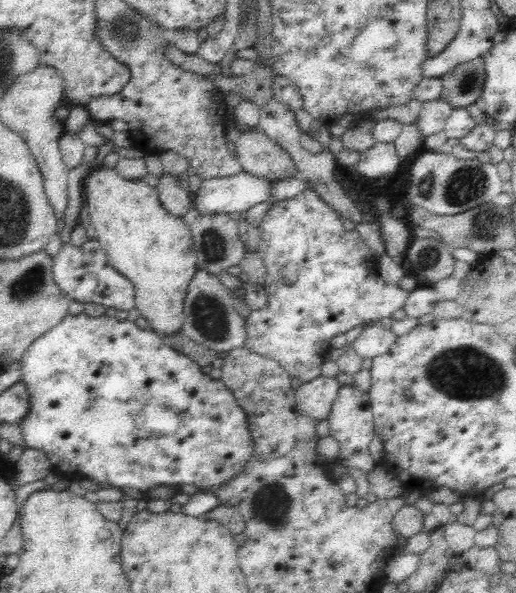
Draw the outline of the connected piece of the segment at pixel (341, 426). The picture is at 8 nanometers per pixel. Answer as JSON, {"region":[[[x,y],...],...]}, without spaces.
{"region":[[[342,386],[328,418],[330,436],[339,444],[337,463],[347,468],[356,468],[369,474],[377,461],[371,457],[369,446],[375,433],[374,415],[371,411],[369,394],[354,386]]]}

